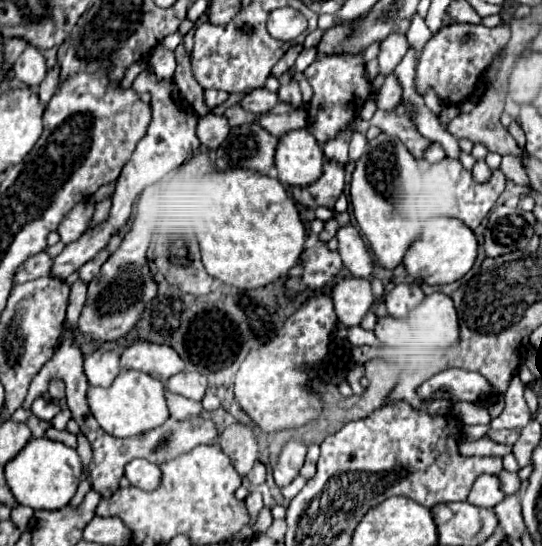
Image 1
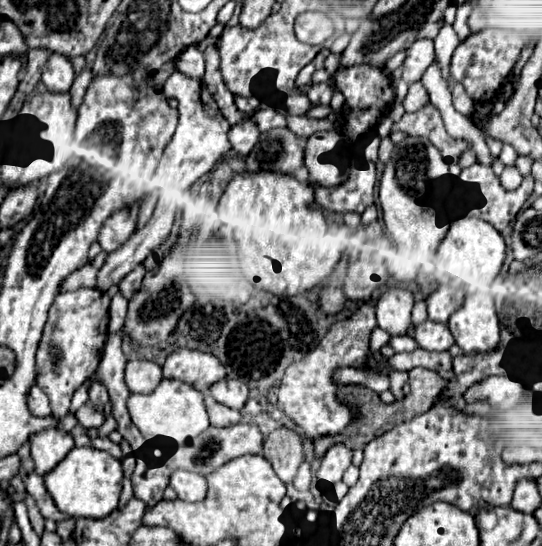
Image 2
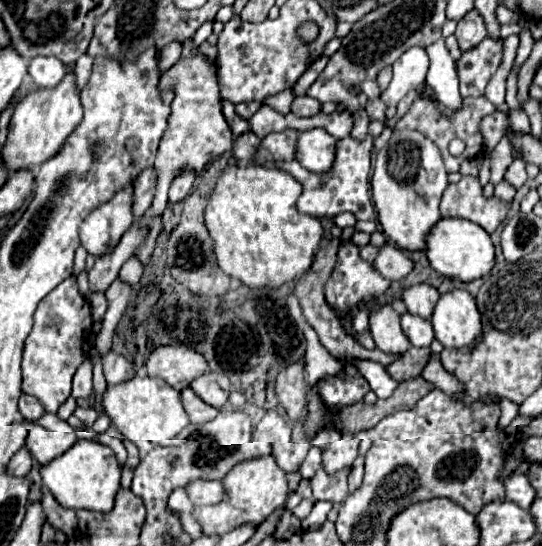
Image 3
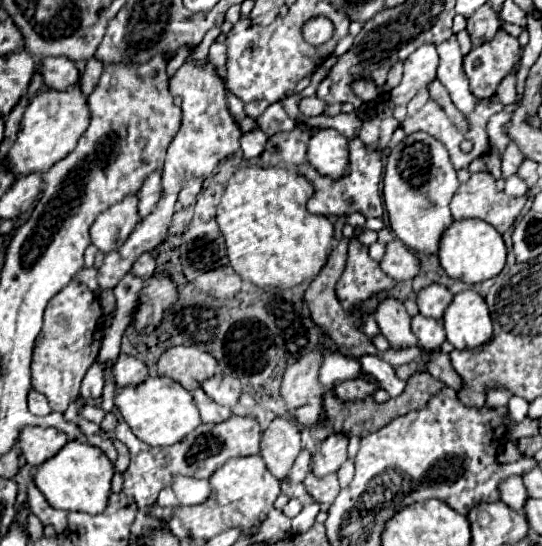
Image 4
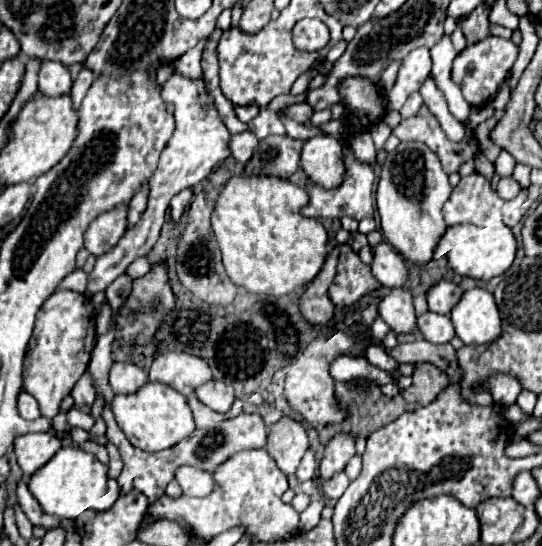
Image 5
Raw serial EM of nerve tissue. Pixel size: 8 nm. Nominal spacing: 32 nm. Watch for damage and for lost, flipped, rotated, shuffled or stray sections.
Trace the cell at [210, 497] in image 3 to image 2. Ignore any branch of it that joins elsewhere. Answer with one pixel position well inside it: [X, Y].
[191, 488]

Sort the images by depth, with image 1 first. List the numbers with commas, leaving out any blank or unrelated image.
1, 2, 5, 4, 3

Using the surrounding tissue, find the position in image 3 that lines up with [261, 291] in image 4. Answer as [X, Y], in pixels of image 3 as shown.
[251, 292]

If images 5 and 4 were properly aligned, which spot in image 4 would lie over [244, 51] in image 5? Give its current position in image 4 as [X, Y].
[252, 46]

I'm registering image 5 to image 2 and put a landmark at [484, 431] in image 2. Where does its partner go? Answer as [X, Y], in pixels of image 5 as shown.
[487, 424]

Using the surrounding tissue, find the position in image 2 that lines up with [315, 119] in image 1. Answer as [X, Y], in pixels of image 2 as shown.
[344, 122]

